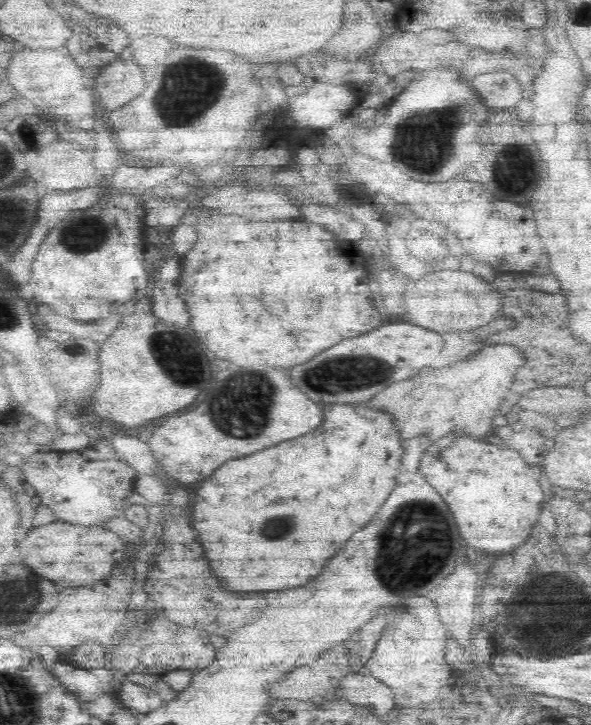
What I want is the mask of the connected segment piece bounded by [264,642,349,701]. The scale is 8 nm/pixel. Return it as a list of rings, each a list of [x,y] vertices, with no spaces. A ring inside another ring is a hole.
[[[342,642],[336,644],[330,650],[324,650],[318,660],[308,661],[310,664],[290,670],[282,680],[270,682],[266,686],[268,694],[280,696],[280,698],[294,698],[298,701],[316,699],[320,694],[326,696],[326,688],[335,692],[339,686],[339,680],[348,674],[346,668],[346,650],[342,648]]]

